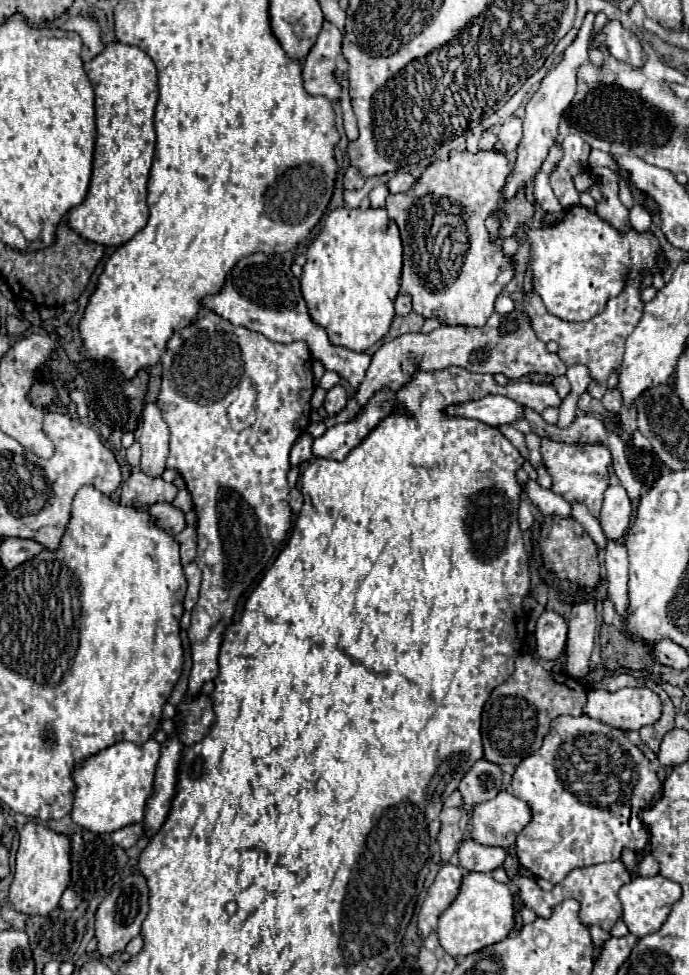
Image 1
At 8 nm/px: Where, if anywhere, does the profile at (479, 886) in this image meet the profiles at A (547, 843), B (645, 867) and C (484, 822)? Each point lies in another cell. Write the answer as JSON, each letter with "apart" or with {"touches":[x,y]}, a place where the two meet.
{"A":"apart","B":"apart","C":"apart"}

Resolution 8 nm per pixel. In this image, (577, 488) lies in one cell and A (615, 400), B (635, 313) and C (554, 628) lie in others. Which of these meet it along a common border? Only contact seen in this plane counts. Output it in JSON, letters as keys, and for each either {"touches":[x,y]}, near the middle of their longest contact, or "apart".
{"A":"apart","B":"apart","C":"apart"}

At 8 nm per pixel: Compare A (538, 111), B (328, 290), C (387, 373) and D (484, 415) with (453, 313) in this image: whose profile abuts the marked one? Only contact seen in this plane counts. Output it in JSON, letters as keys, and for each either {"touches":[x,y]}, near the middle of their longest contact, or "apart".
{"A":{"touches":[503,186]},"B":{"touches":[402,248]},"C":{"touches":[469,326]},"D":"apart"}

